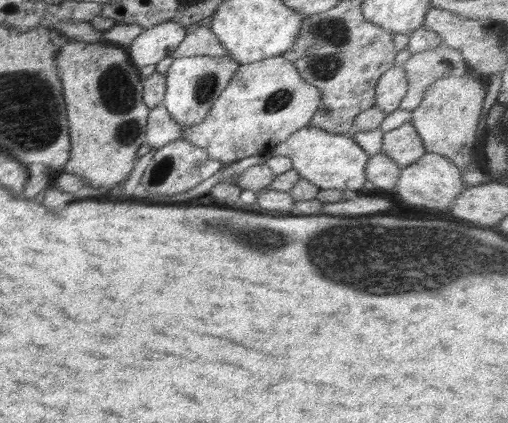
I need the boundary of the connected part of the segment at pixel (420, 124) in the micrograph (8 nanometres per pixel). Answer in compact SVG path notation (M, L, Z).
M476 75L443 77L426 89L417 108L412 109L410 121L415 126L425 147L425 153L437 153L452 161L459 169L475 167L475 140L479 127L479 111L483 113L483 101L487 89L479 83Z

